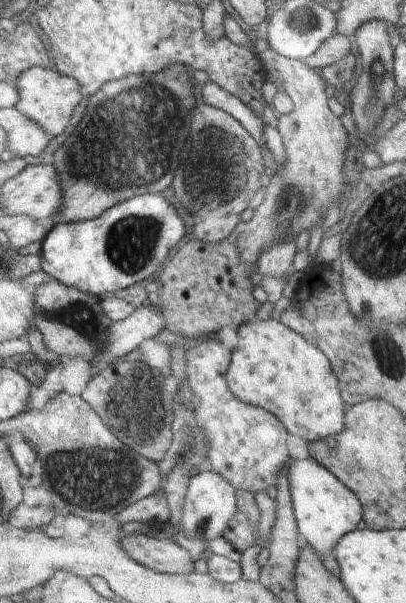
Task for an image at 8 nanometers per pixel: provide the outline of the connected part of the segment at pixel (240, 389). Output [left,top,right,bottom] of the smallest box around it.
[225,314,347,443]

